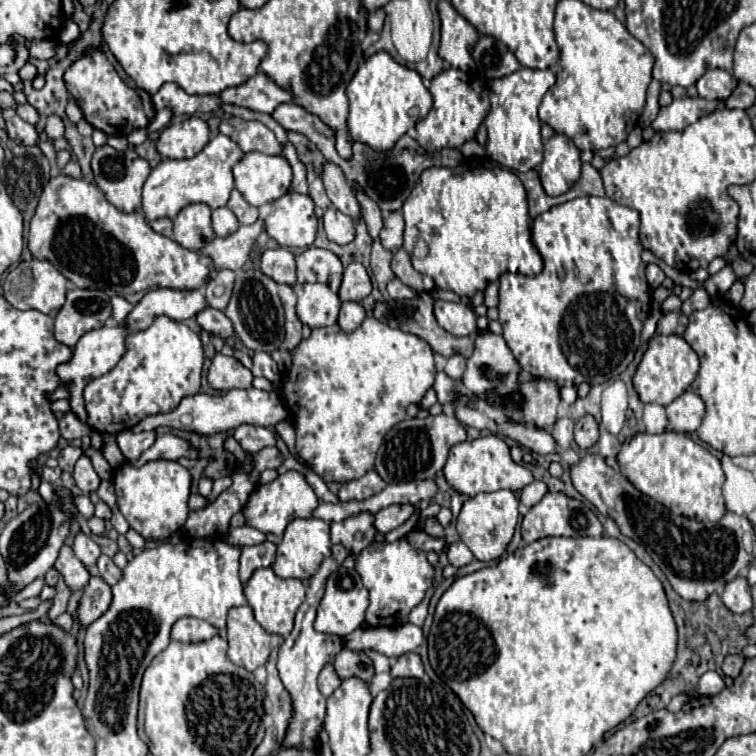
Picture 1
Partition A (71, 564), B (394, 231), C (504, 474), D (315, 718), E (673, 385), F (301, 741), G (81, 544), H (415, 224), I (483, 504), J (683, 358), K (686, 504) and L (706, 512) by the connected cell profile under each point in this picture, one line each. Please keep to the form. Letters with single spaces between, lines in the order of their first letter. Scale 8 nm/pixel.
A
B
C
D F
E J
G
H
I
K L

